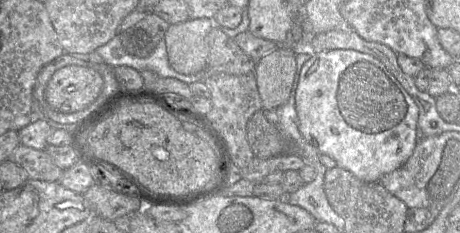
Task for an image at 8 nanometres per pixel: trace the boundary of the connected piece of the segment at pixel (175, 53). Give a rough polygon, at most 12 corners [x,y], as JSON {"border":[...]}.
{"border":[[211,18],[170,25],[171,67],[196,74],[208,64]]}

